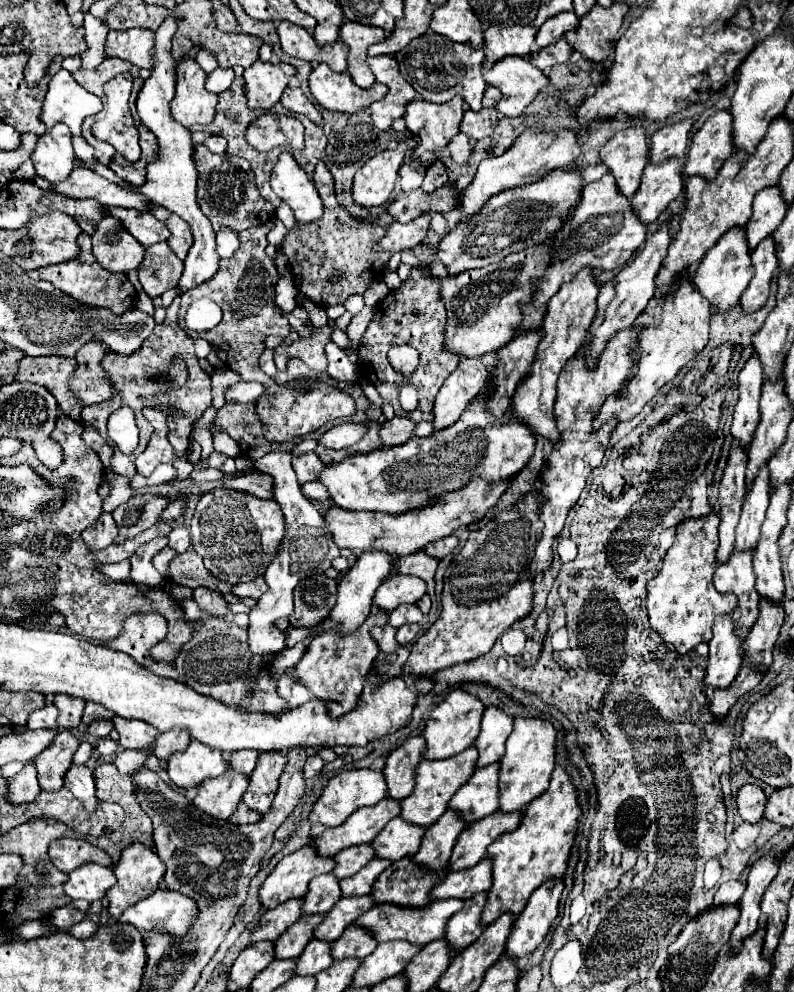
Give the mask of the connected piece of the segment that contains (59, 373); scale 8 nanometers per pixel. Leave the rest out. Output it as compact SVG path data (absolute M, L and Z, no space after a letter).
M24 356L20 360L16 380L34 382L48 388L58 400L64 414L80 420L82 406L76 404L76 400L72 400L72 394L68 388L68 374L72 372L74 366L76 366L76 360L66 356L38 356L38 358Z

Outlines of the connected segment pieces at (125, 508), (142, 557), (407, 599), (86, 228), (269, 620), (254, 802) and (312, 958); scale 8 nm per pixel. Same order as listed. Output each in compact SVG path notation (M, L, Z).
M138 494L138 496L132 496L128 502L120 504L112 512L112 516L120 528L116 542L124 542L128 538L134 538L136 534L144 532L152 524L160 522L162 510L166 506L168 506L166 496L152 496L152 494L144 494L144 496Z
M154 538L150 542L146 542L144 546L140 546L134 556L130 558L132 564L132 576L130 580L136 584L146 584L146 586L160 586L162 584L162 576L156 572L156 568L152 566L152 556L162 550L166 546L166 538Z
M394 574L386 578L374 594L374 606L392 612L400 604L416 604L426 594L426 582L418 576Z
M74 198L62 200L66 202L62 202L60 208L64 208L64 212L70 214L86 234L92 234L92 228L96 228L98 222L108 216L96 200L74 200Z
M272 452L260 460L254 462L254 468L258 472L266 472L274 476L274 500L282 506L282 514L286 518L286 532L278 546L278 552L270 566L266 568L266 582L268 590L260 596L258 604L250 612L250 628L248 628L248 642L254 652L254 664L248 674L248 680L252 680L258 672L258 664L262 662L262 656L266 654L278 654L284 648L284 632L280 632L274 622L282 616L292 614L292 590L294 586L314 572L324 572L332 566L332 560L340 554L338 546L332 540L332 534L328 532L322 514L318 508L300 492L300 484L296 480L296 474L292 472L292 454L290 452Z
M260 752L242 802L260 814L268 814L278 790L278 778L286 764L288 758L284 752Z
M314 938L304 948L304 952L300 954L296 974L300 974L300 976L316 976L318 972L326 970L332 962L334 962L334 958L332 958L332 942Z

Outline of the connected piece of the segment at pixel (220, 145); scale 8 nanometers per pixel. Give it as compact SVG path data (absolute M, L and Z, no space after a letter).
M210 136L206 142L206 148L214 154L224 154L226 152L226 140L222 136Z

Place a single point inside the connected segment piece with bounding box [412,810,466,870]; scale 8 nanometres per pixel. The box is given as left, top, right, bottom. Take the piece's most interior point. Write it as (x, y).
(437, 843)

